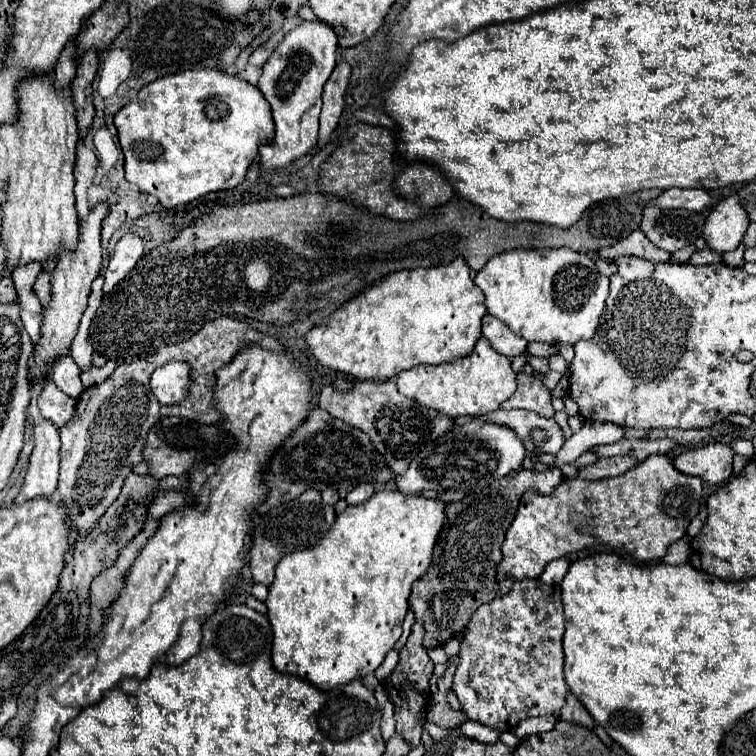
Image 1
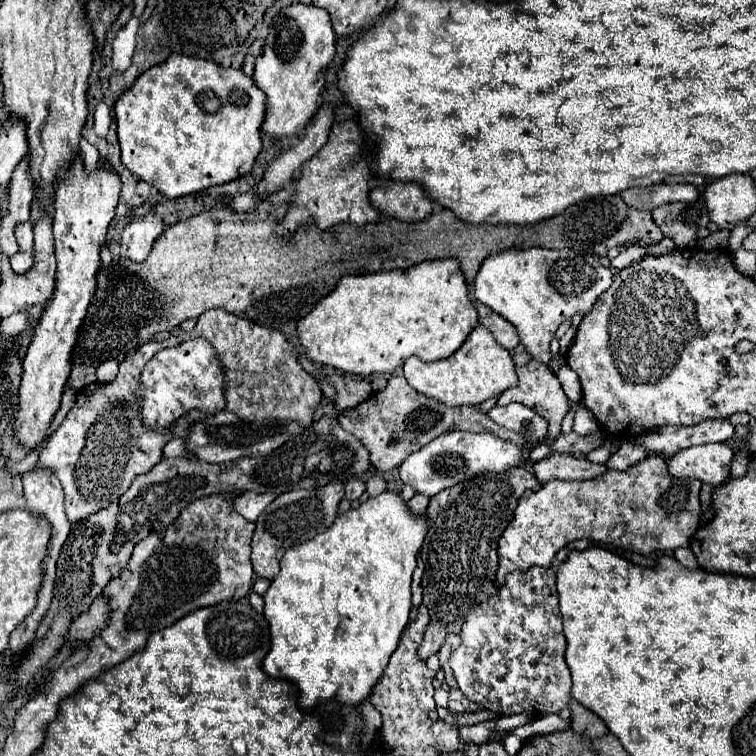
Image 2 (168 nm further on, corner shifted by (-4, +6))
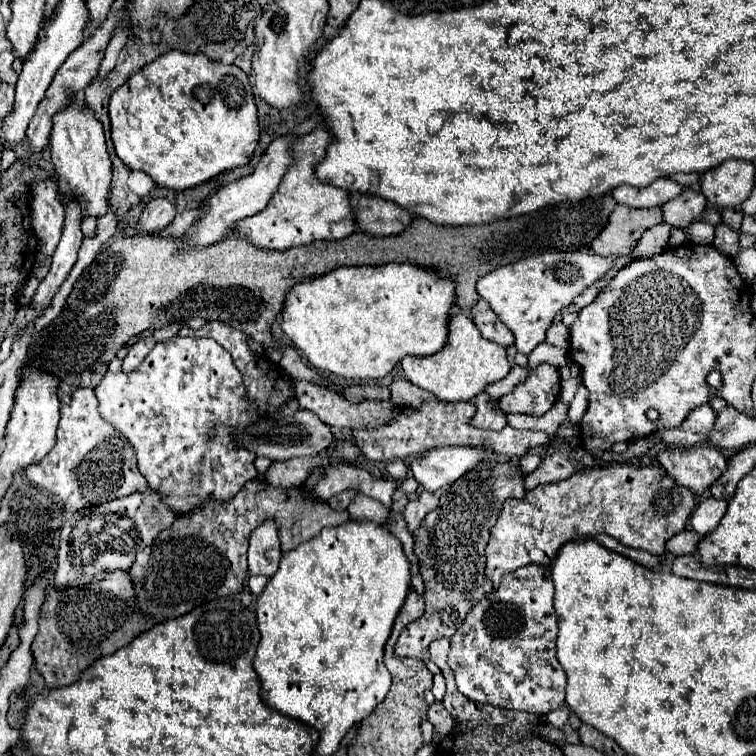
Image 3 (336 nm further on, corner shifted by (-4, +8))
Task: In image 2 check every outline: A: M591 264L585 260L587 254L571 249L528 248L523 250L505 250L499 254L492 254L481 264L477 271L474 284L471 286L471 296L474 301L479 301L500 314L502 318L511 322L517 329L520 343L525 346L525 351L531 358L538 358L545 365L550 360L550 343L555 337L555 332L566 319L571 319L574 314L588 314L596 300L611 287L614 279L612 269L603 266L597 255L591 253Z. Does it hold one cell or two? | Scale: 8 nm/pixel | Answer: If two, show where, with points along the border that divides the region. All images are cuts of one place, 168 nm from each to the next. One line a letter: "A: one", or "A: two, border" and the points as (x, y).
A: one

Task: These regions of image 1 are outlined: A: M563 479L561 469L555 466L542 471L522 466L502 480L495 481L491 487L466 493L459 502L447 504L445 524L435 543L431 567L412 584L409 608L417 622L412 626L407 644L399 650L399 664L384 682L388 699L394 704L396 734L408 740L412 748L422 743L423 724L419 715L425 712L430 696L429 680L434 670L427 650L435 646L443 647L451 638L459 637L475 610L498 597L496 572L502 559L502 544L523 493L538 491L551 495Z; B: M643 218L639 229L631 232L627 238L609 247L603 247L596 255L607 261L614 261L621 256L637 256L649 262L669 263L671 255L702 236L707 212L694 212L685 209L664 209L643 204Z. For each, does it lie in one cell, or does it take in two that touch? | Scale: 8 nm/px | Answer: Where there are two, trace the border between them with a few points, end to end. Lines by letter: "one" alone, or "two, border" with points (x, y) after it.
A: two, border (417, 622), (422, 626), (424, 632), (422, 644), (427, 649)
B: two, border (639, 228), (655, 245), (671, 254)

